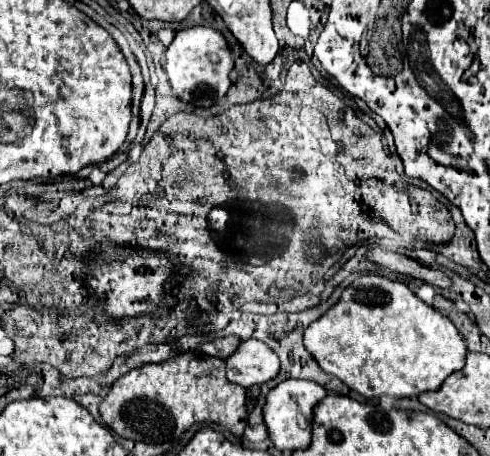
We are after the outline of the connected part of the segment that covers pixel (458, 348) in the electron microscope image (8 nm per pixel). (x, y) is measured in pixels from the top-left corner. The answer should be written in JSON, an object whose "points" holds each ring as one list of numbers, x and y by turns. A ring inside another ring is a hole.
{"points":[[359,275,333,307,305,329,303,339,307,351,315,355,315,361,325,373,339,377,349,389,367,399,383,395,411,397,435,391,453,371,465,365,467,355,465,339,441,311,421,301,403,281,393,281,383,275]]}

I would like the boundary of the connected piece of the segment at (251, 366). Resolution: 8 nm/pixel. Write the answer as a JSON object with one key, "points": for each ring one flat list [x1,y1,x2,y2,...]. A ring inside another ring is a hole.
{"points":[[259,339,241,341,225,359,227,379,241,387,261,385,279,373,279,357]]}

